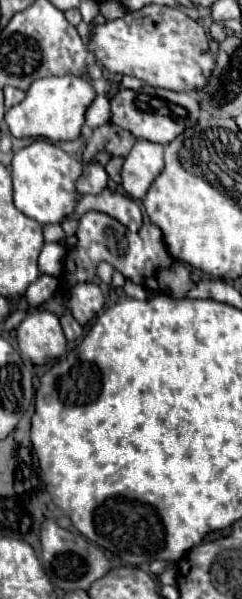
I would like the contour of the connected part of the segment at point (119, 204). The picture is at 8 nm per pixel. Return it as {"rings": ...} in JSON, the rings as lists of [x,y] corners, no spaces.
{"rings":[[[104,189],[98,195],[84,195],[76,205],[74,215],[70,219],[62,221],[62,229],[64,229],[66,237],[76,233],[76,223],[86,211],[102,211],[102,213],[118,219],[130,231],[138,231],[142,227],[142,213],[140,213],[140,207],[136,205],[136,201],[128,195],[120,195],[110,189]]]}

